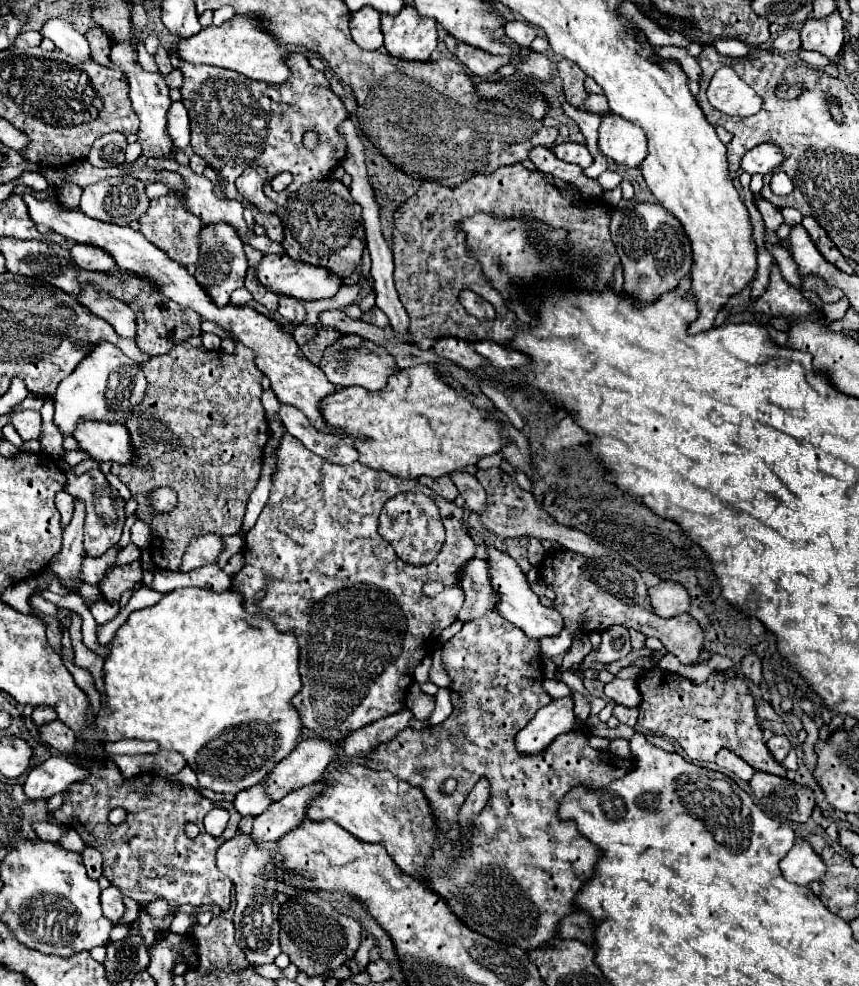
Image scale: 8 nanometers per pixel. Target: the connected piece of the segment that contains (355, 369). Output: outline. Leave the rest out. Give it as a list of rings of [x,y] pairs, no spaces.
[[[345,335],[345,337],[337,339],[337,343],[333,343],[331,347],[325,349],[325,355],[323,355],[319,367],[323,369],[323,373],[327,375],[327,379],[333,385],[337,385],[337,387],[359,385],[359,387],[365,387],[367,391],[379,391],[381,387],[387,385],[389,375],[393,375],[397,371],[395,361],[387,353],[387,349],[383,349],[359,335]]]

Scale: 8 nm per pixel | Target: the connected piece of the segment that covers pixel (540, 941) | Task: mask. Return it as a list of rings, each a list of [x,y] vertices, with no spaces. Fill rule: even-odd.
[[[489,611],[489,615],[465,621],[463,629],[443,645],[441,659],[445,661],[445,671],[449,671],[451,677],[449,693],[453,713],[441,725],[431,725],[421,731],[399,731],[389,743],[375,747],[373,753],[367,755],[365,765],[375,771],[387,769],[401,781],[409,781],[409,785],[425,791],[425,797],[435,811],[433,815],[437,815],[437,823],[441,823],[441,843],[445,843],[445,851],[441,851],[441,855],[433,859],[433,867],[429,867],[429,883],[431,889],[457,915],[457,919],[479,935],[499,943],[517,945],[523,951],[539,949],[555,937],[559,919],[575,911],[573,897],[593,875],[593,865],[597,863],[597,857],[601,857],[601,851],[583,839],[577,827],[573,827],[575,823],[557,819],[557,805],[561,797],[565,797],[579,783],[589,787],[605,787],[621,779],[635,765],[635,761],[591,749],[585,729],[559,735],[557,741],[553,741],[541,755],[521,755],[517,751],[517,731],[531,721],[535,715],[535,705],[543,705],[541,683],[545,681],[545,675],[541,671],[539,641],[529,639],[523,631],[497,615],[497,611]],[[449,777],[457,781],[457,789],[453,795],[441,795],[439,787]],[[481,777],[489,781],[491,797],[483,807],[483,813],[479,813],[475,819],[471,837],[463,837],[459,827],[459,809],[465,803],[467,793]]]

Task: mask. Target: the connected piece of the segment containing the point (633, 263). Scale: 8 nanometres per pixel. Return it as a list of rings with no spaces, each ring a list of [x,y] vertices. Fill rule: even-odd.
[[[639,201],[623,211],[619,207],[613,207],[609,231],[625,269],[623,289],[633,295],[639,305],[651,303],[659,295],[675,289],[679,281],[691,271],[693,259],[689,237],[685,235],[679,219],[675,219],[659,203]]]

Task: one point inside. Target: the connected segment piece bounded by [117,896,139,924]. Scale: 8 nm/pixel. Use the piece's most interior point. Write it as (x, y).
(132, 908)

